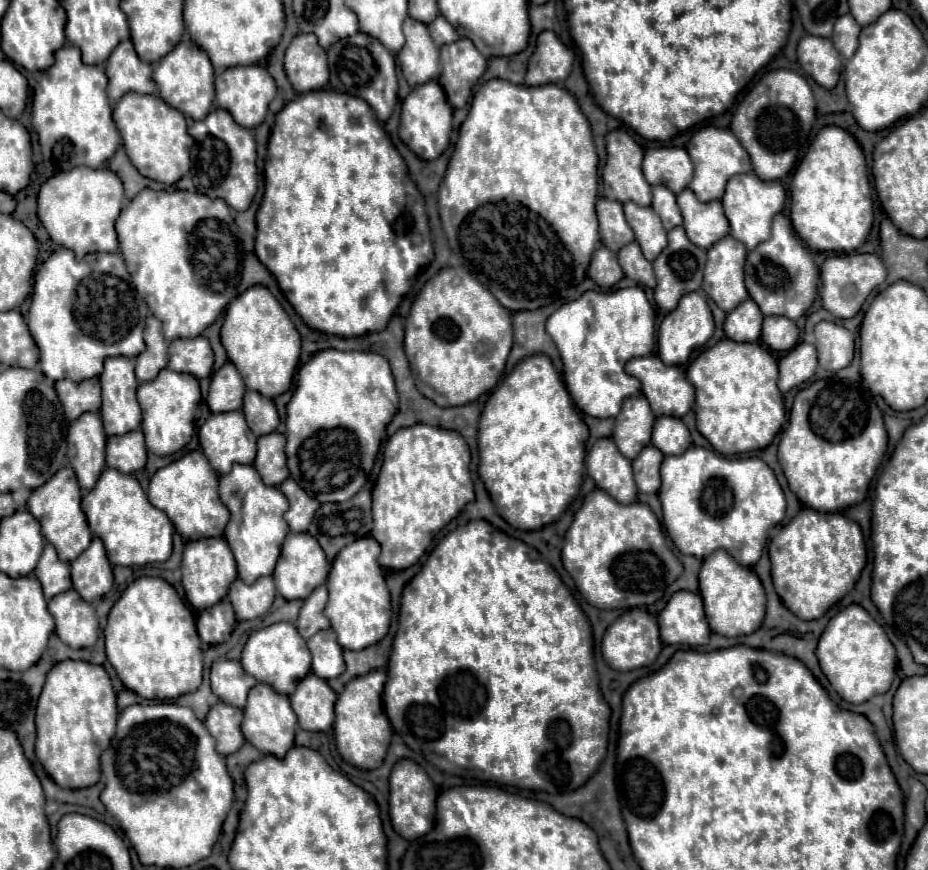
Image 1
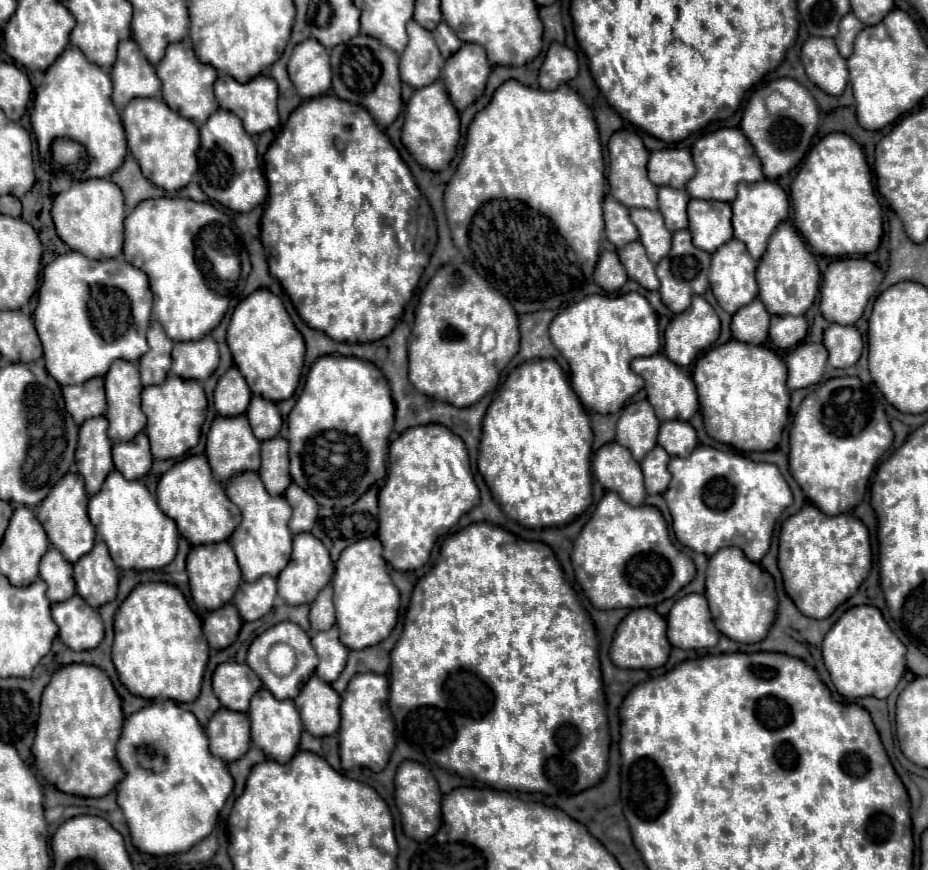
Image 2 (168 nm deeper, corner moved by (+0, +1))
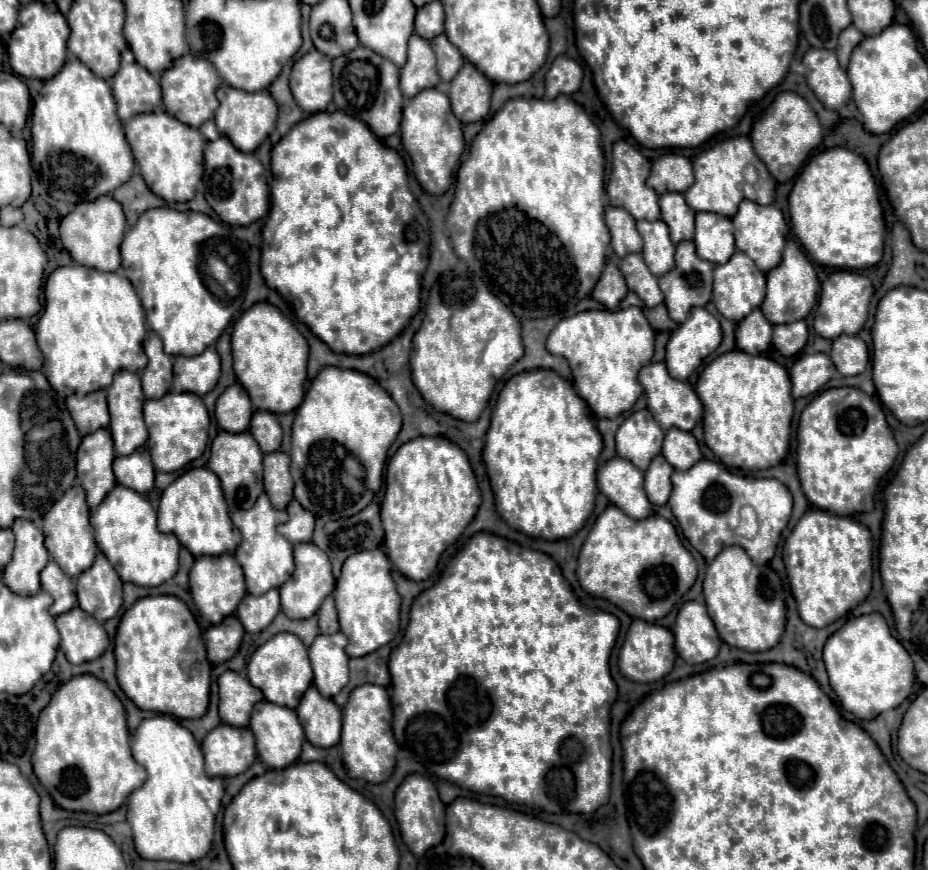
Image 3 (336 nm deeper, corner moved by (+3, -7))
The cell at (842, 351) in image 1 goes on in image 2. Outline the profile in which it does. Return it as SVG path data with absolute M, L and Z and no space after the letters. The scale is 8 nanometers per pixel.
M829 325L823 337L823 345L829 351L831 367L851 367L859 361L863 353L863 339L857 327L847 325Z

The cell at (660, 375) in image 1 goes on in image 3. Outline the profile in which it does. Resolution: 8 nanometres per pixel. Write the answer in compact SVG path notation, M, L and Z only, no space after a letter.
M650 363L650 365L642 367L640 373L638 373L638 381L646 391L648 409L652 411L654 419L660 423L660 427L664 431L670 429L670 427L690 431L696 425L696 421L702 417L702 403L700 403L698 395L696 395L696 391L692 389L692 385L686 383L686 381L672 379L668 375L664 363Z

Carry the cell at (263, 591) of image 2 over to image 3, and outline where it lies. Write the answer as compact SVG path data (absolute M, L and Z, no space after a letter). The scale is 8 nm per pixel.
M270 589L264 595L246 595L236 609L236 617L240 619L248 633L258 633L272 623L278 611L280 611L278 589Z

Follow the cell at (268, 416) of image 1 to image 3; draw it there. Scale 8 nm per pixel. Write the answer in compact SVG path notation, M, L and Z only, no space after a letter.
M256 411L252 415L248 431L252 433L256 443L260 445L262 453L272 453L272 451L280 449L282 427L280 427L280 423L278 423L274 413L270 413L270 411Z

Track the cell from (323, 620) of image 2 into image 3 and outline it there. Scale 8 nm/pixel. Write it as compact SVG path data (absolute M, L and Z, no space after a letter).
M328 595L318 611L318 627L320 627L320 633L324 635L332 635L340 629L338 625L338 617L336 617L336 607L334 607L334 599Z

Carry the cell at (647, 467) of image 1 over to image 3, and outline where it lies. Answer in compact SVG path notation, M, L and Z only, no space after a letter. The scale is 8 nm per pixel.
M658 455L656 459L652 459L650 467L644 473L644 489L648 495L648 501L652 505L666 505L668 495L670 495L670 475L672 475L674 467L662 457Z

